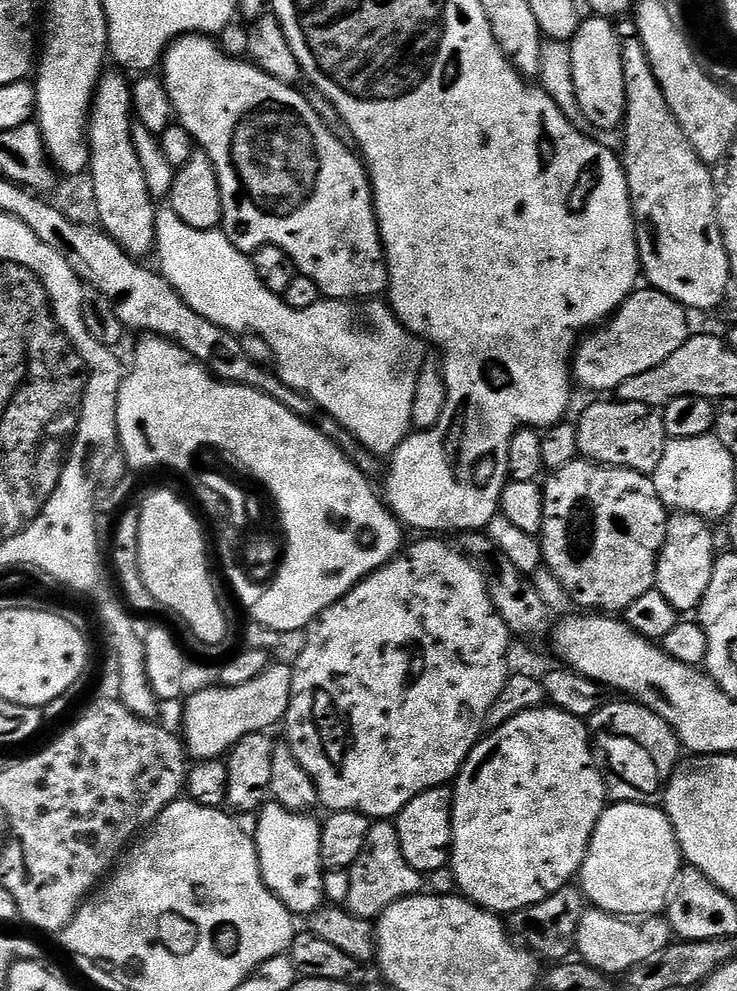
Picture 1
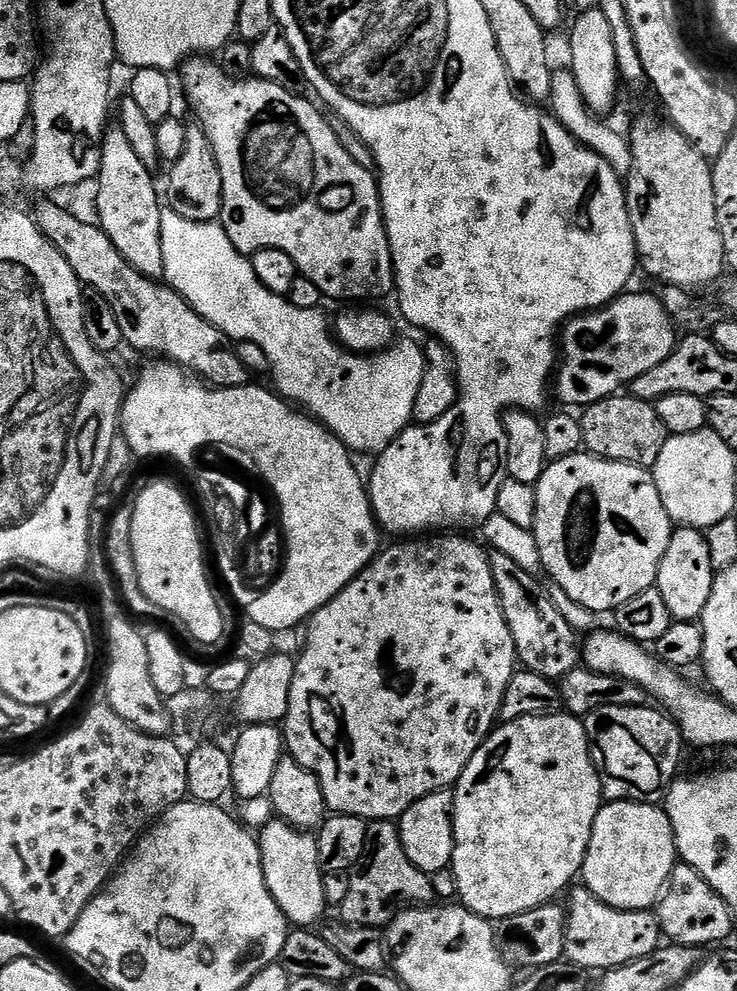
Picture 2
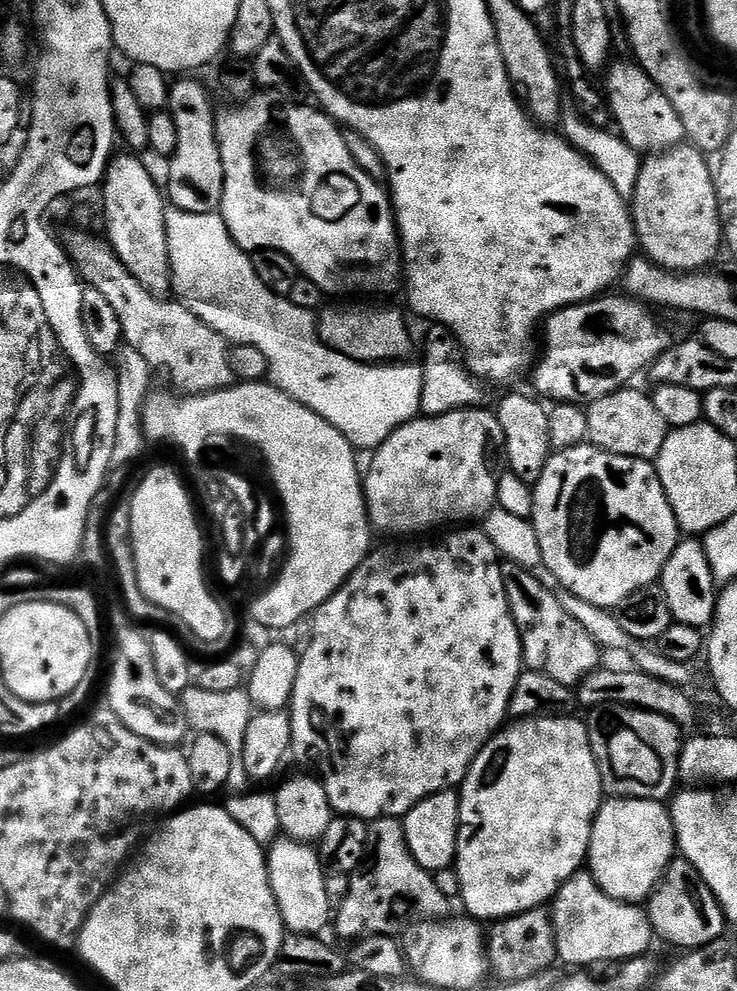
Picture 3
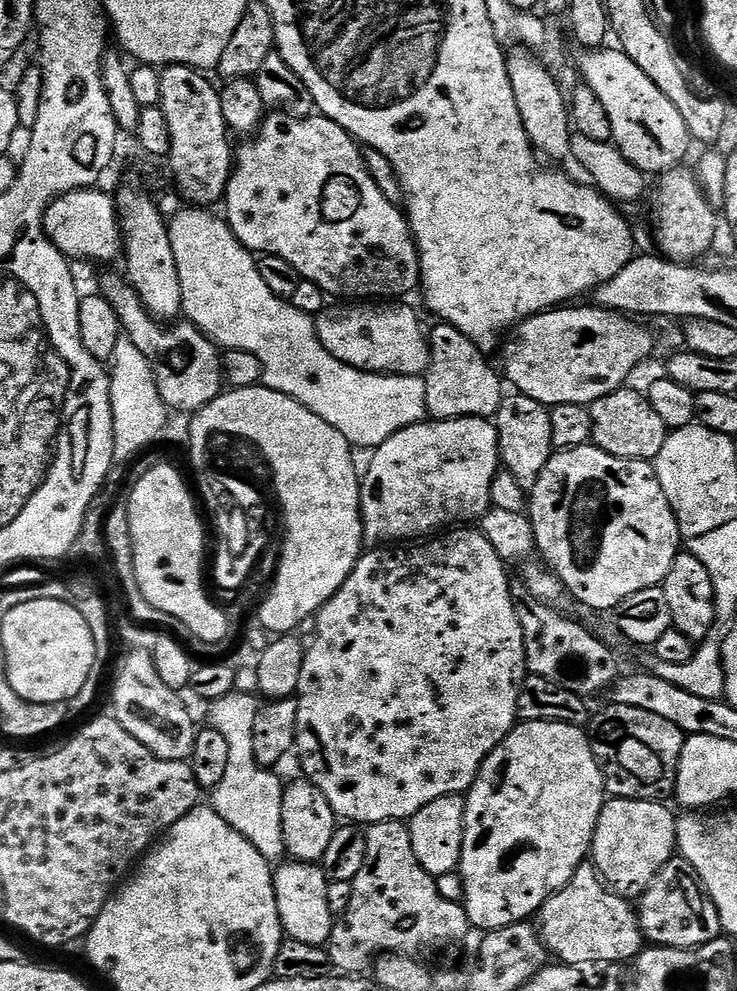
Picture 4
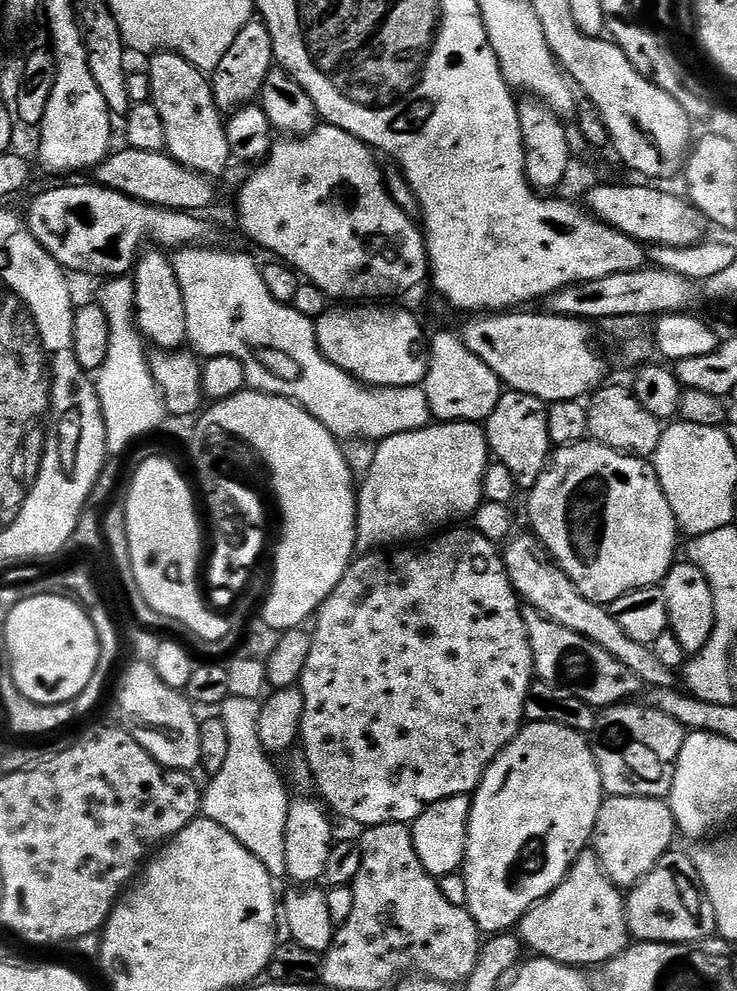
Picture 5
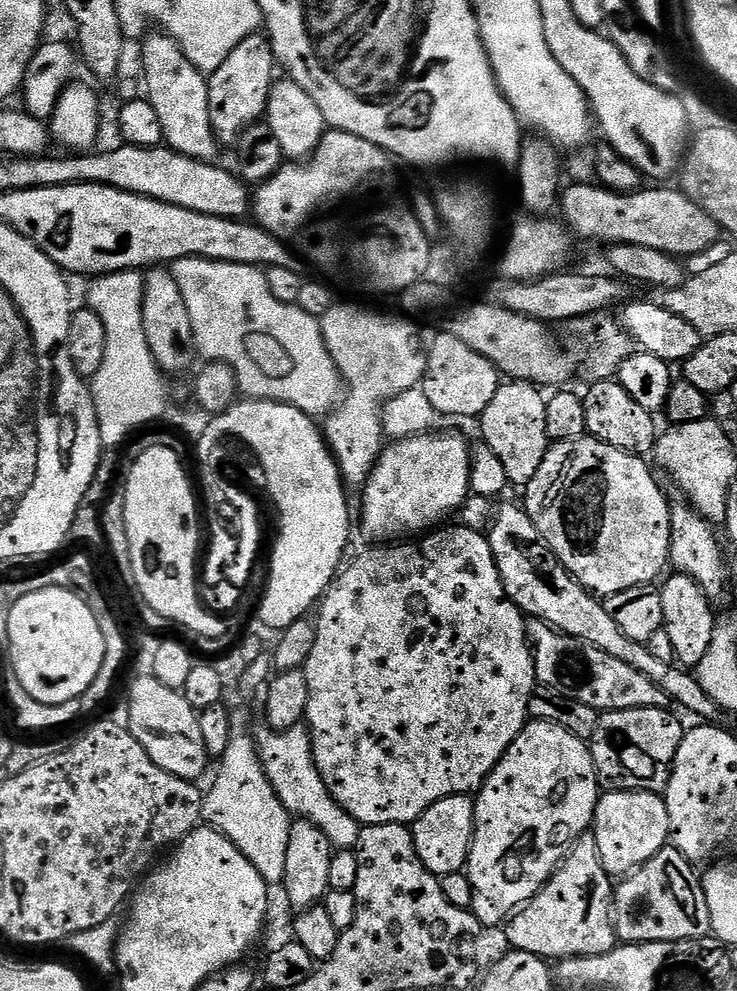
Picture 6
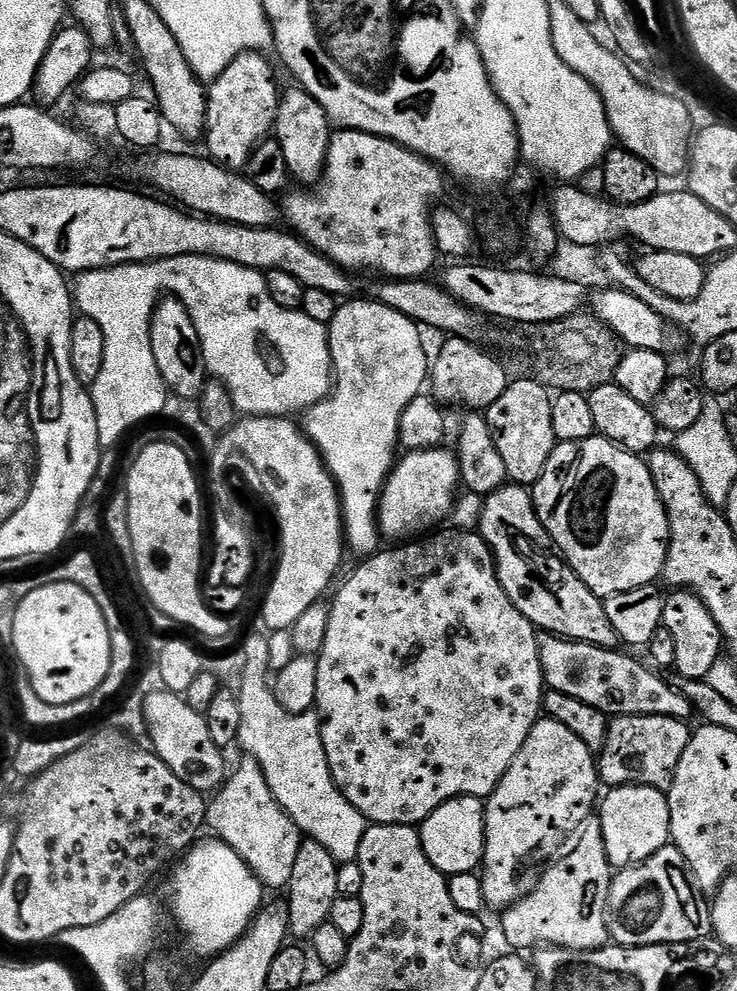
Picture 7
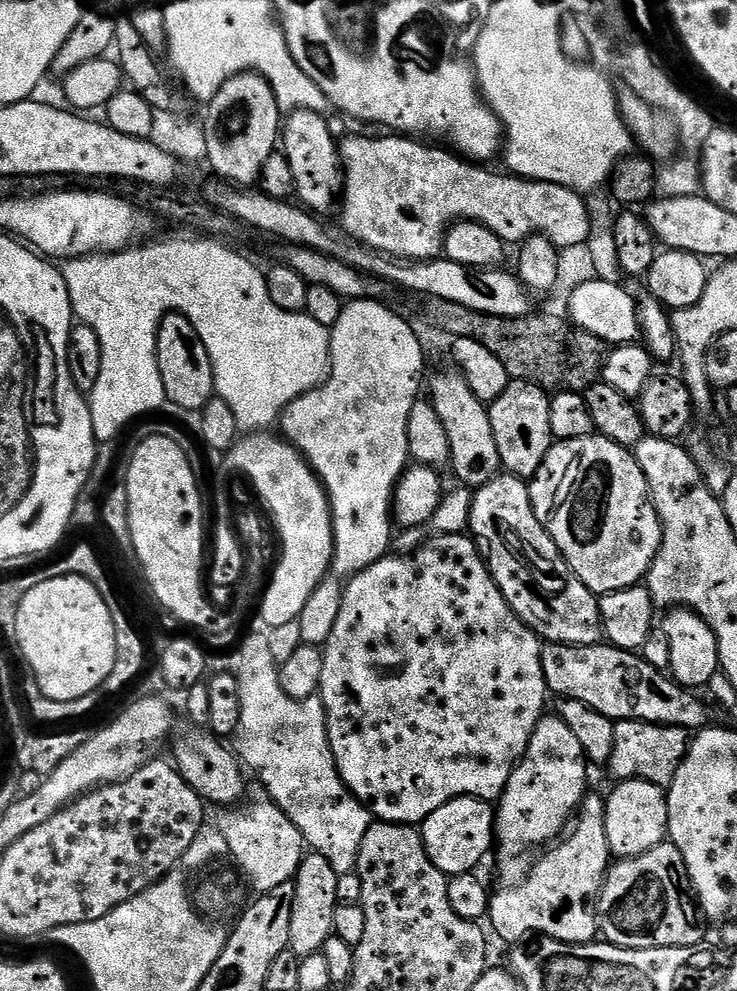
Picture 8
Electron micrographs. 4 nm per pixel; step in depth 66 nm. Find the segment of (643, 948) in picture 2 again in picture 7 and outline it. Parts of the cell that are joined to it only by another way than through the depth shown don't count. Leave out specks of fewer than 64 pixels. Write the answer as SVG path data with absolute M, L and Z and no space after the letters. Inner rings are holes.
M585 823L578 839L567 849L567 852L568 856L561 855L541 871L540 879L536 881L536 887L531 892L526 893L511 908L503 909L501 916L504 917L500 920L500 928L504 931L509 946L512 947L509 949L524 950L520 948L535 949L537 946L551 946L570 950L594 950L603 948L609 943L608 923L604 917L604 911L606 898L610 894L614 869L612 863L606 858L599 823Z

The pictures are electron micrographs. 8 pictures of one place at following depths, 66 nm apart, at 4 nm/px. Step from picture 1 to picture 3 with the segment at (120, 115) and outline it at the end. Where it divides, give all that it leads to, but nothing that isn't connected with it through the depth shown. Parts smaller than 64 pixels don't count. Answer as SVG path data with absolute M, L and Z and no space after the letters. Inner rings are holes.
M136 154L128 156L113 155L102 181L102 200L104 196L104 228L106 239L112 249L118 254L122 266L142 282L142 286L154 296L167 297L173 291L172 267L170 266L170 250L168 249L168 235L166 234L166 196L156 185L154 177L148 173L141 157Z

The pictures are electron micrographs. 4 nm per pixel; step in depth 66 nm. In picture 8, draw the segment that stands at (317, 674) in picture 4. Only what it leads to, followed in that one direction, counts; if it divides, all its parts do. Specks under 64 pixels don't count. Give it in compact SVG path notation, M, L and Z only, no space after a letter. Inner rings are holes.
M439 534L433 535L431 538L425 539L424 543L411 554L389 554L383 556L378 562L374 562L366 570L362 570L357 576L351 577L343 585L344 593L342 594L342 602L338 610L338 622L334 622L334 630L330 630L330 638L327 644L323 645L322 651L324 661L322 662L322 682L320 683L319 698L324 703L326 710L326 718L328 719L328 741L330 742L330 750L334 754L334 762L338 766L338 774L342 778L342 782L354 794L354 798L361 800L368 811L372 813L377 821L385 824L407 824L409 826L423 825L424 820L430 814L434 814L434 810L438 810L438 806L442 806L446 802L456 800L460 796L477 796L479 800L489 802L499 801L500 795L504 792L506 782L510 778L510 774L516 768L516 764L520 761L524 752L528 748L530 738L534 734L534 730L538 726L540 717L545 715L544 699L549 699L548 683L544 681L544 671L542 670L542 658L540 657L540 649L542 641L536 633L530 631L521 620L512 613L512 607L506 602L506 598L498 590L498 586L492 581L492 576L488 572L488 565L485 557L478 549L477 541L468 534Z

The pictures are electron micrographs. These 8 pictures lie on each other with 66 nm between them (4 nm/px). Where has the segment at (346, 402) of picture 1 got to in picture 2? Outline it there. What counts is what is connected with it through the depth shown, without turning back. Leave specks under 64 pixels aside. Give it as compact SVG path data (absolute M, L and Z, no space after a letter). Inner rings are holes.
M167 206L161 207L160 213L163 279L175 292L180 293L181 298L199 316L206 318L206 322L210 322L215 328L220 328L233 341L253 340L255 344L262 346L262 350L266 350L271 375L276 375L275 387L281 397L311 413L356 454L384 452L386 446L390 446L390 442L397 440L401 432L413 423L414 398L418 398L418 386L422 386L426 367L424 348L421 345L416 345L412 340L397 339L384 351L373 356L345 350L334 339L330 331L330 320L323 316L320 308L298 310L298 306L294 306L285 297L266 290L266 286L258 282L258 274L254 274L251 259L230 242L223 224L190 222L190 218L182 218L182 214Z

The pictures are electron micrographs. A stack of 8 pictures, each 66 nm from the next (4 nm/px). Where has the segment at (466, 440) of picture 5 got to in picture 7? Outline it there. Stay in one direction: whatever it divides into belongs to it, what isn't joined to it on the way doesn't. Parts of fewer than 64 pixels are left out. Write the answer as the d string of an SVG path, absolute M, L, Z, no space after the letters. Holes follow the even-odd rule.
M447 447L405 451L392 466L388 481L381 488L376 505L376 524L388 542L408 542L439 529L456 503L460 482L460 461Z

